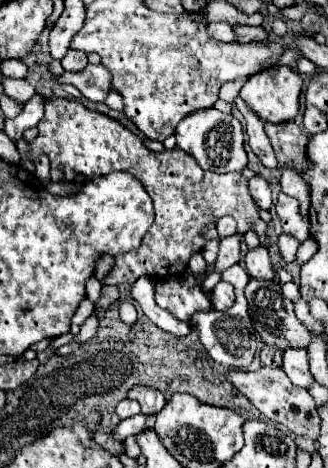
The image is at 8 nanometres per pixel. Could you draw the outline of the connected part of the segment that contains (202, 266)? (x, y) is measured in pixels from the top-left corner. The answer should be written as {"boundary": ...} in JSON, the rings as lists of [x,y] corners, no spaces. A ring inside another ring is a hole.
{"boundary":[[[195,253],[188,264],[188,267],[192,270],[193,275],[199,276],[200,274],[204,274],[207,268],[207,264],[202,253]]]}

